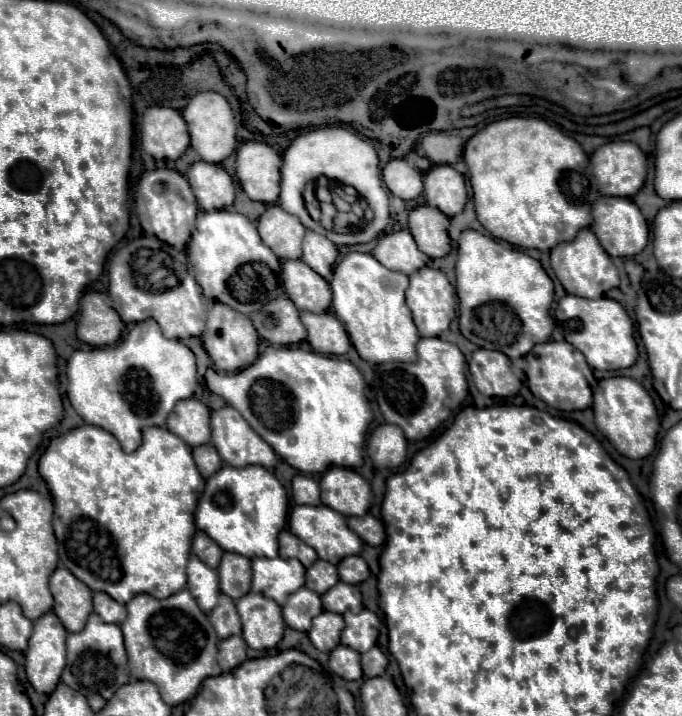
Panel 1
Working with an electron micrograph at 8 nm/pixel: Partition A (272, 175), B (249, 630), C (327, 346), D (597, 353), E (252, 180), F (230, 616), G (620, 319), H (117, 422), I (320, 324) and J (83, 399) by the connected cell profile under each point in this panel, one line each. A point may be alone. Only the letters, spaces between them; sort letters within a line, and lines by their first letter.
A E
B
C I
D G
F
H J

